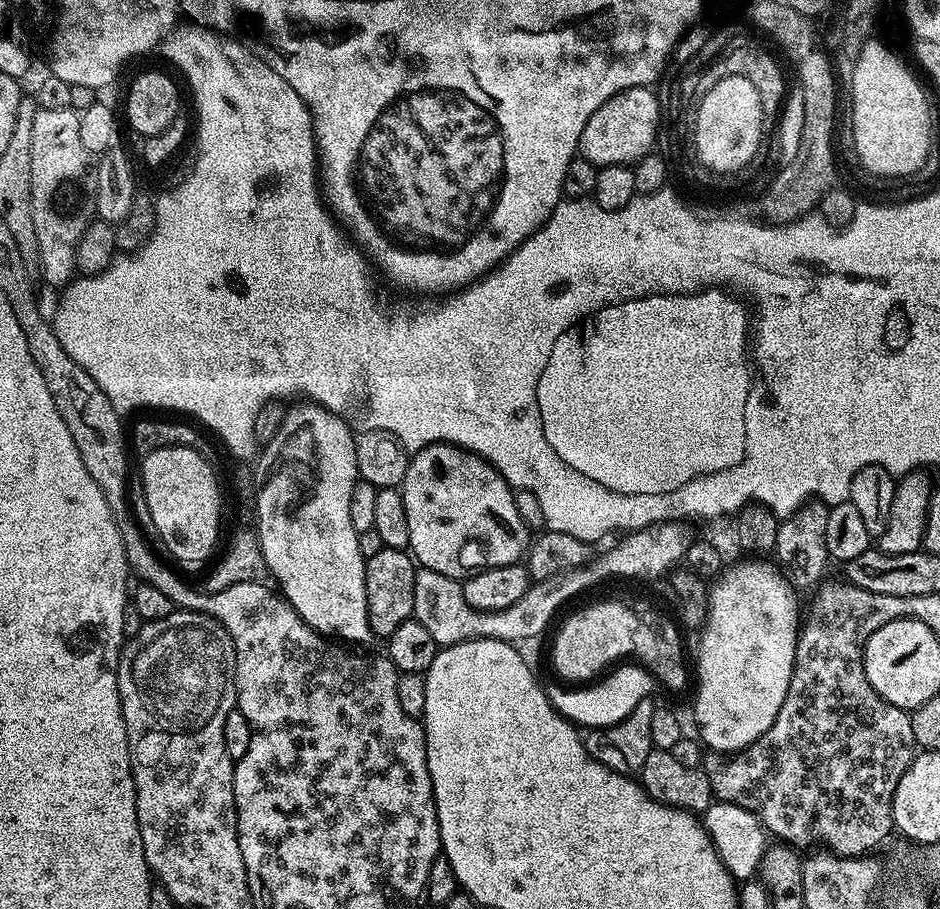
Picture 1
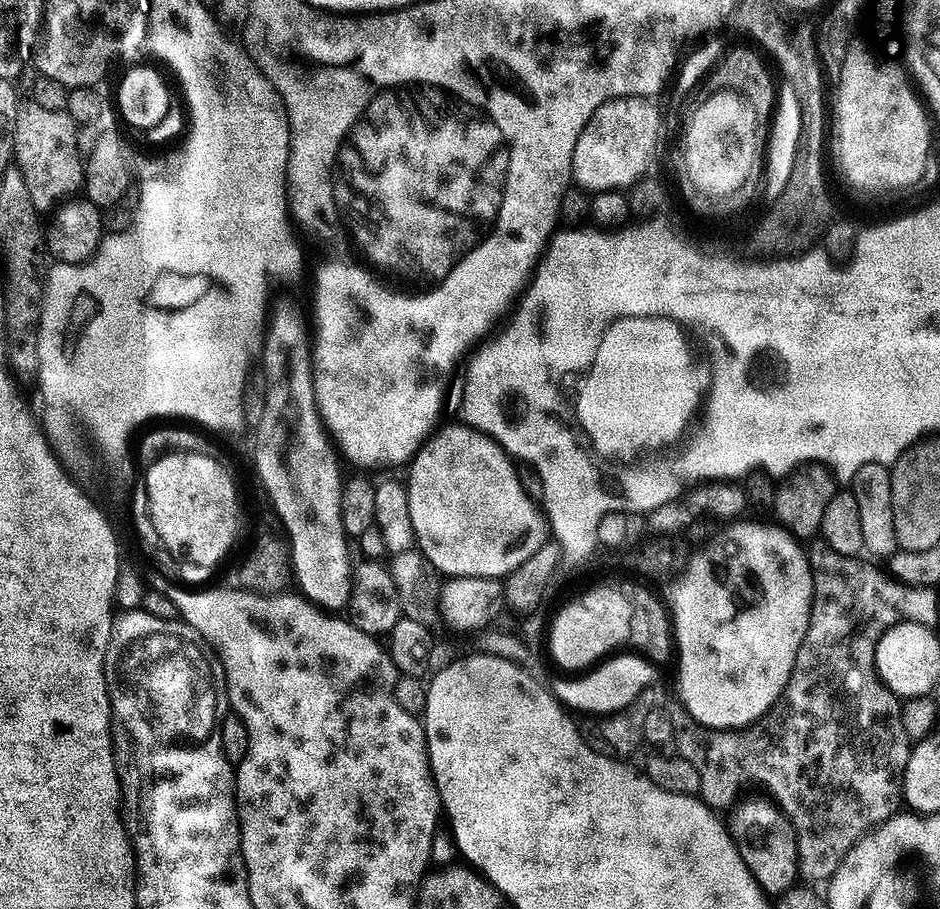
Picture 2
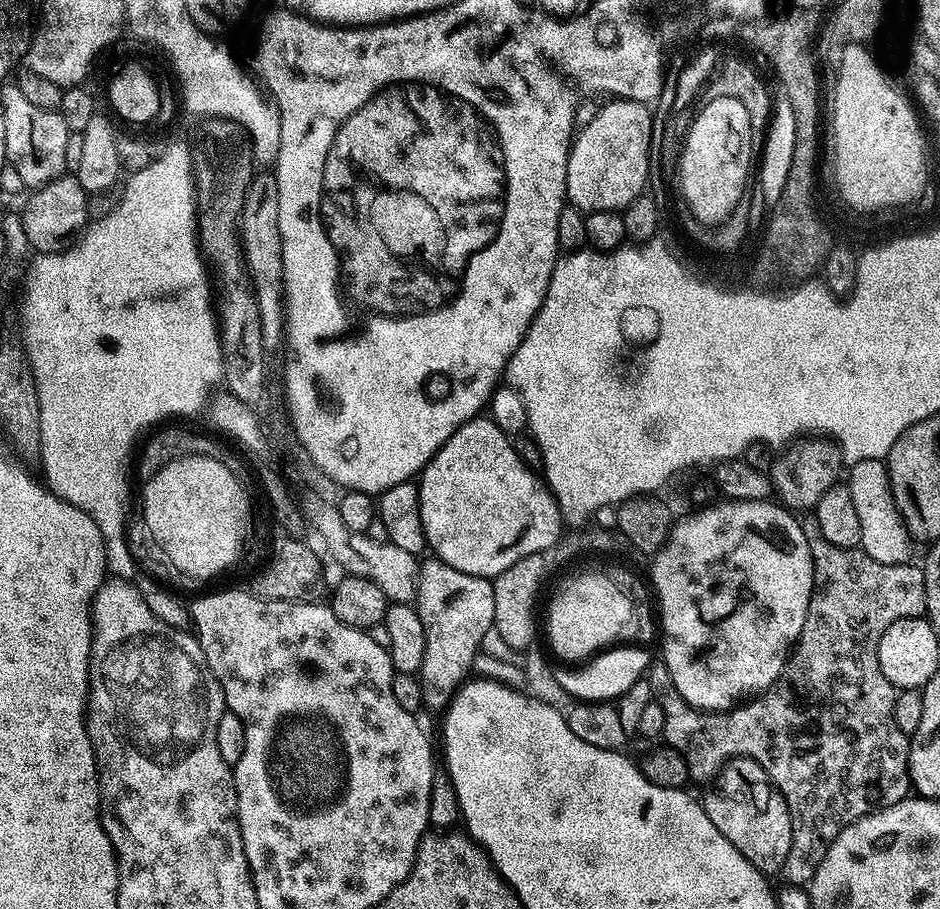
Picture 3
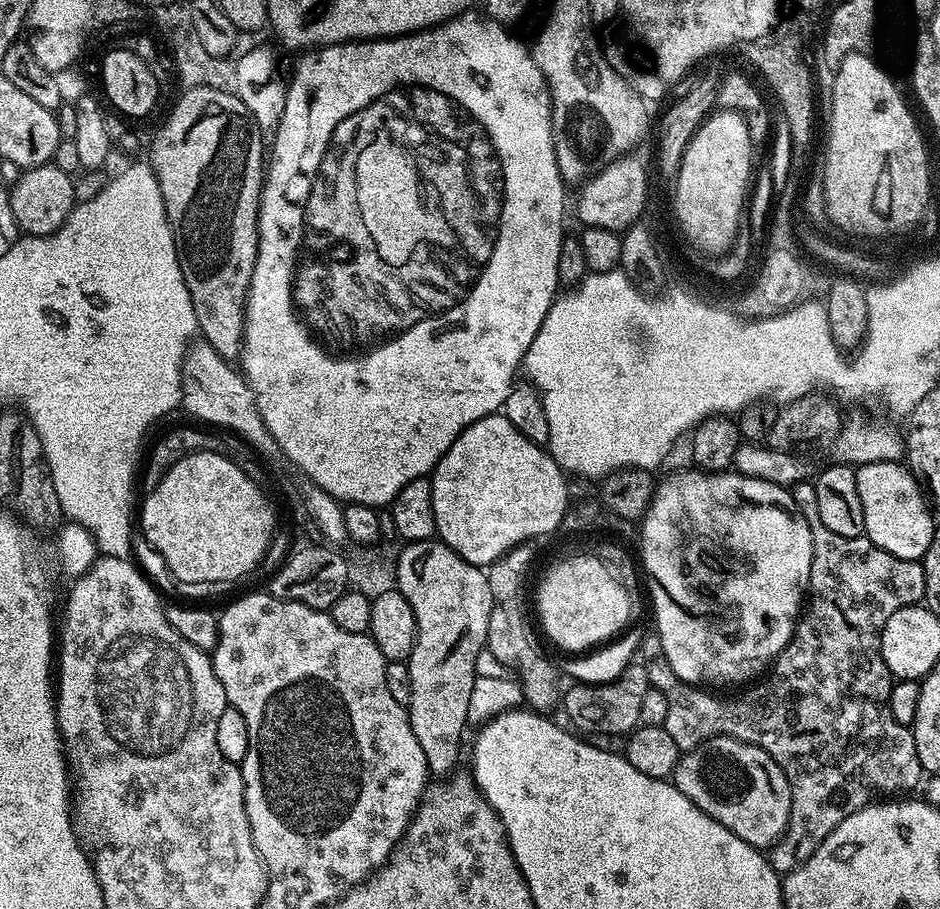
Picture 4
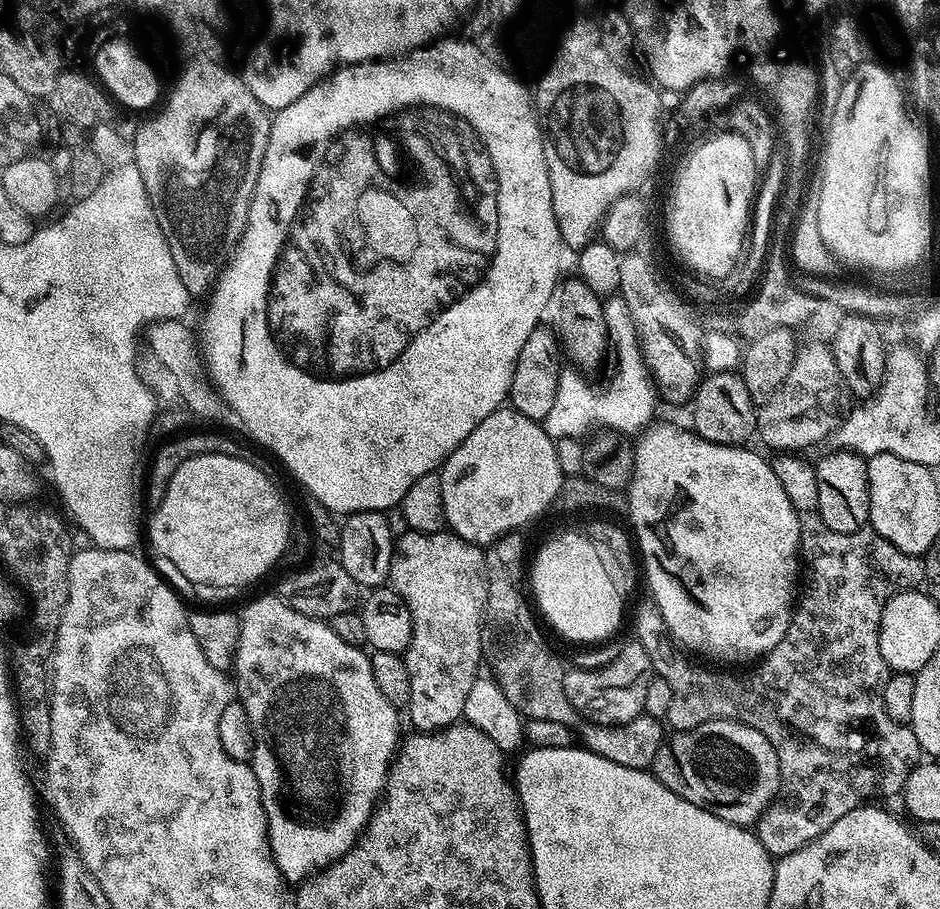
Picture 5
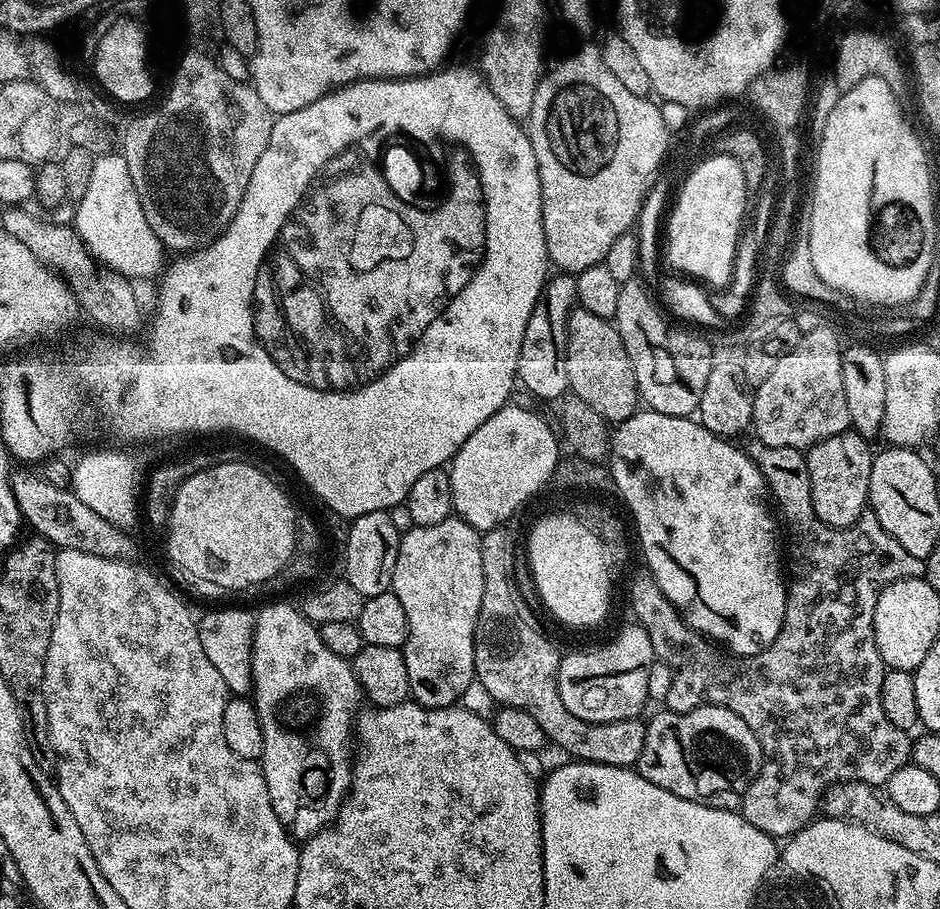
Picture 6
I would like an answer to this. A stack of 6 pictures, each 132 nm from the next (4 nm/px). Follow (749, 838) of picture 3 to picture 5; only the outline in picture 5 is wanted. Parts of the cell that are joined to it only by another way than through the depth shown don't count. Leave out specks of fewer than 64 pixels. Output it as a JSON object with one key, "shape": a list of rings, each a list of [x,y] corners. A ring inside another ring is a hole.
{"shape":[[[708,720],[705,724],[699,724],[694,730],[689,732],[677,732],[667,737],[666,743],[656,755],[656,763],[654,765],[654,775],[674,794],[678,794],[682,798],[686,798],[686,802],[690,802],[699,808],[705,808],[707,812],[714,813],[718,818],[722,818],[731,824],[739,824],[741,826],[754,826],[760,817],[767,812],[773,801],[780,795],[780,763],[778,762],[778,754],[774,750],[774,746],[770,746],[770,742],[758,730],[754,730],[750,726],[740,724],[737,720]]]}

